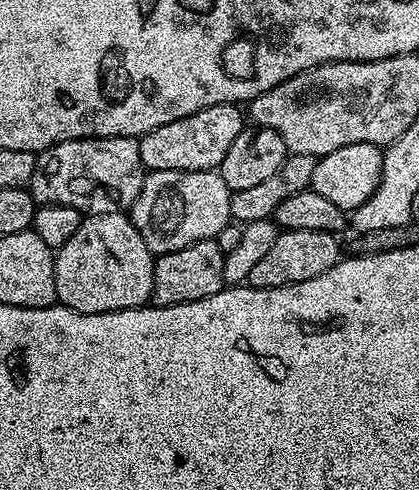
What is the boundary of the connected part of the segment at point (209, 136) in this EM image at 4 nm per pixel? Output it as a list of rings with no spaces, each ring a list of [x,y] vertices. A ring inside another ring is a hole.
[[[214,105],[205,107],[185,119],[165,123],[144,137],[138,138],[141,163],[150,171],[215,171],[225,159],[233,139],[241,135],[245,127],[245,113],[239,105]]]

